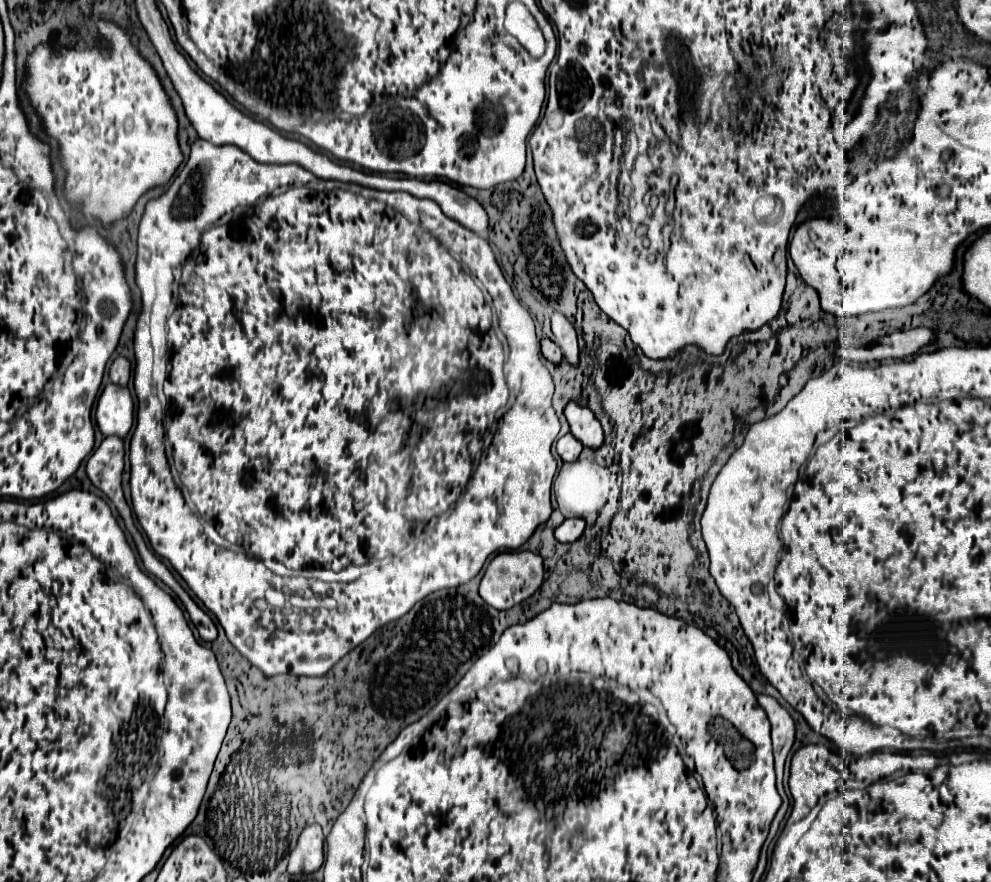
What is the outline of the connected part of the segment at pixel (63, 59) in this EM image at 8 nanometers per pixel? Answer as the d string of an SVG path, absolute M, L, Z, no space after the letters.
M98 22L98 30L108 40L108 50L100 50L96 44L62 48L60 52L38 46L26 62L28 76L24 88L30 94L46 132L60 144L68 198L82 202L84 214L98 218L108 228L112 220L126 216L146 190L166 184L172 178L182 162L182 152L176 136L178 120L154 68L130 44L130 38L122 28L110 22Z

